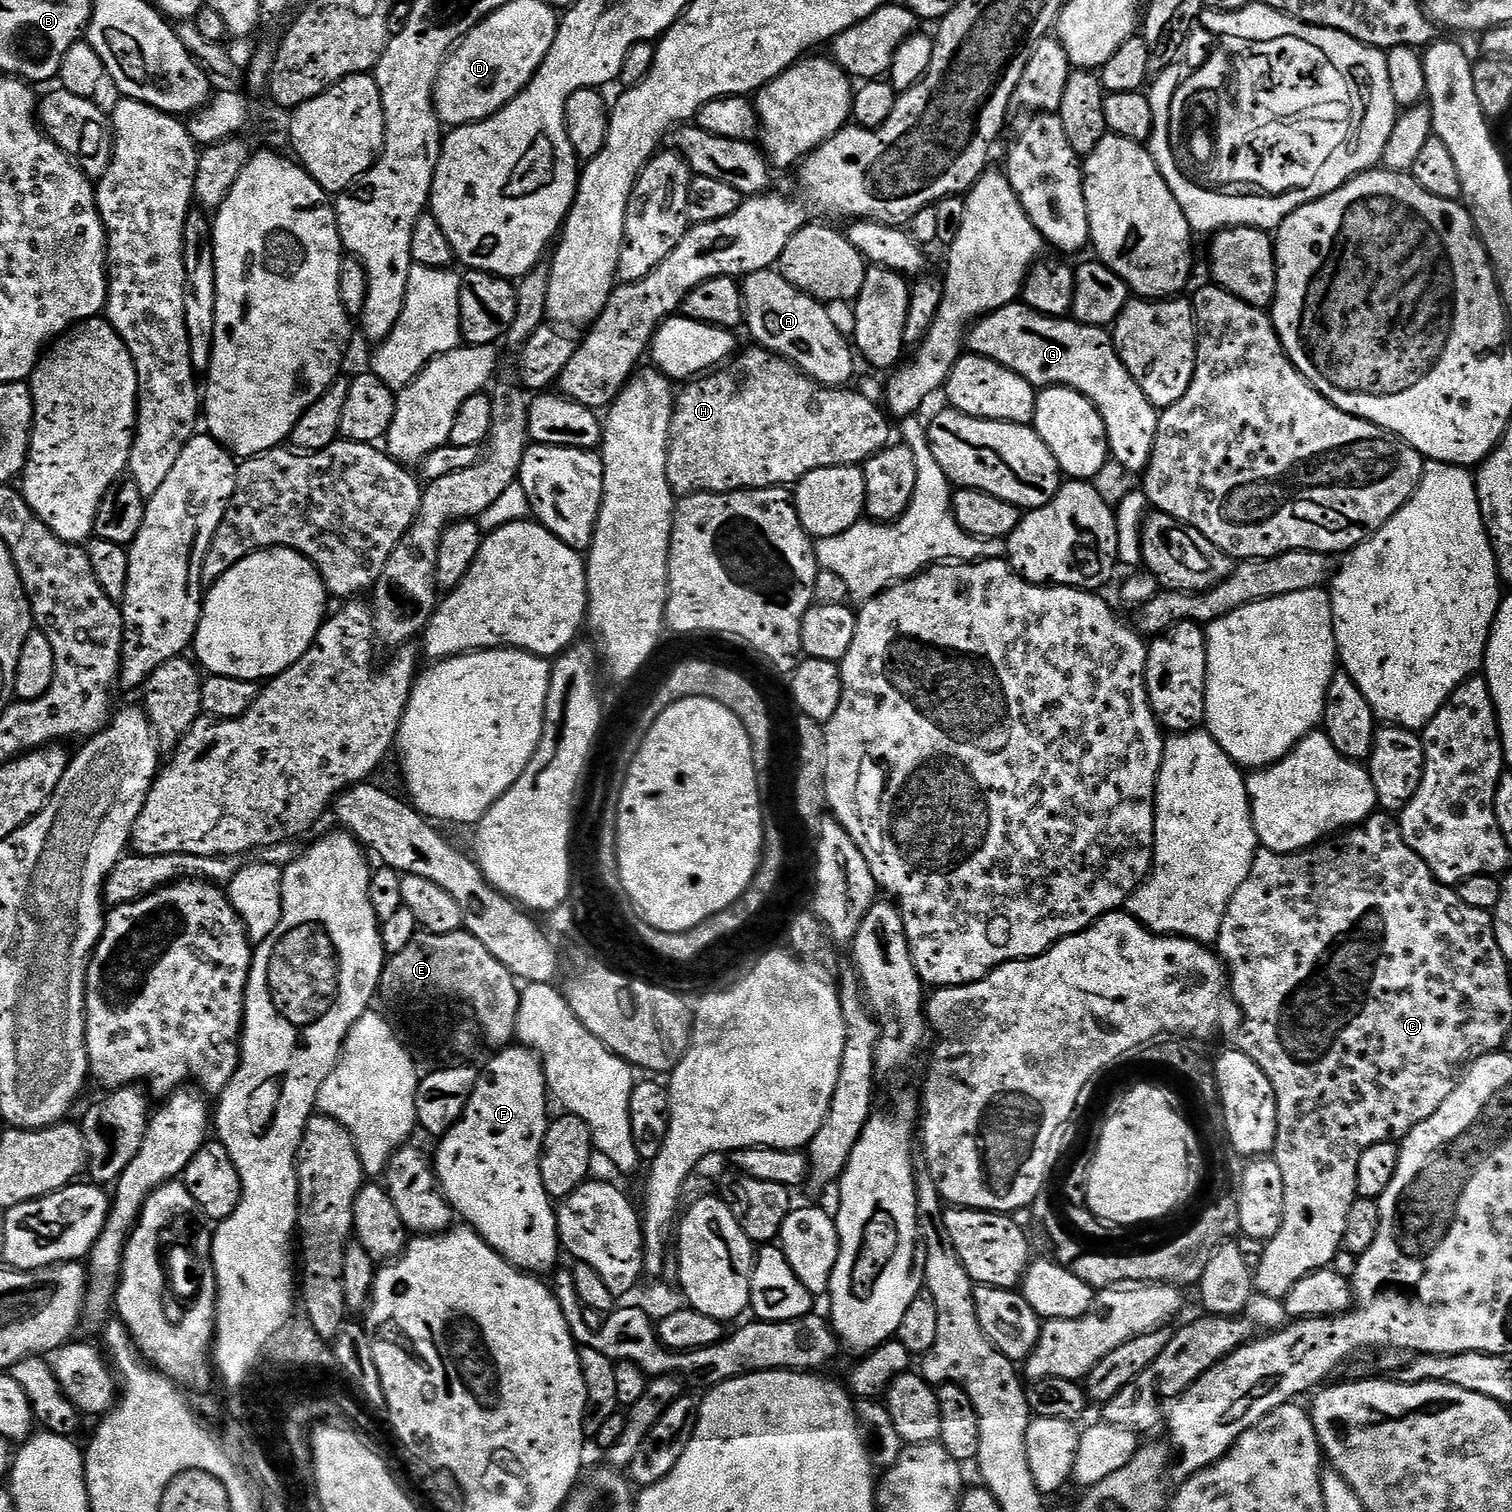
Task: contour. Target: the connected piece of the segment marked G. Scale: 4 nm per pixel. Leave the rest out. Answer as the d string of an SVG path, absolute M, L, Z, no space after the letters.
M1013 302L975 321L967 333L966 348L1014 370L1014 374L1022 374L1037 389L1059 386L1082 393L1104 420L1111 459L1133 474L1147 468L1160 412L1142 394L1142 386L1130 378L1130 370L1126 370L1105 329L1078 324L1071 318L1043 316L1022 302Z

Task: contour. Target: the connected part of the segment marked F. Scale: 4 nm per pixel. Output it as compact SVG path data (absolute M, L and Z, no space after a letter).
M525 1046L501 1048L495 1055L496 1057L488 1065L483 1065L480 1077L476 1083L476 1089L466 1106L466 1110L462 1114L462 1118L445 1136L439 1137L437 1144L440 1145L437 1146L436 1152L434 1151L436 1179L440 1181L440 1190L444 1193L446 1199L448 1199L448 1203L451 1204L453 1213L459 1219L461 1216L464 1219L461 1221L467 1227L473 1228L495 1252L502 1254L502 1258L509 1260L521 1272L545 1274L544 1272L549 1271L548 1273L551 1273L557 1267L557 1265L555 1266L556 1259L562 1256L562 1249L560 1247L560 1231L556 1225L557 1209L554 1207L553 1200L546 1194L546 1186L542 1186L542 1174L540 1173L542 1142L546 1138L546 1130L550 1123L550 1115L548 1116L550 1093L547 1078L544 1077L544 1066L540 1056L531 1048Z

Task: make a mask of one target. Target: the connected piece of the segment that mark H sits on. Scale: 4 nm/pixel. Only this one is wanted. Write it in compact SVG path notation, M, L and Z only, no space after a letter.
M751 346L743 352L737 351L723 366L685 383L679 389L672 410L672 425L668 431L668 457L666 458L666 474L676 494L695 494L698 492L743 492L750 488L774 488L777 486L795 486L801 478L814 470L837 468L838 466L860 466L883 448L889 447L894 436L894 428L888 425L889 417L885 409L877 401L864 396L863 391L851 392L851 387L830 388L812 380L789 360L769 352L764 347Z

